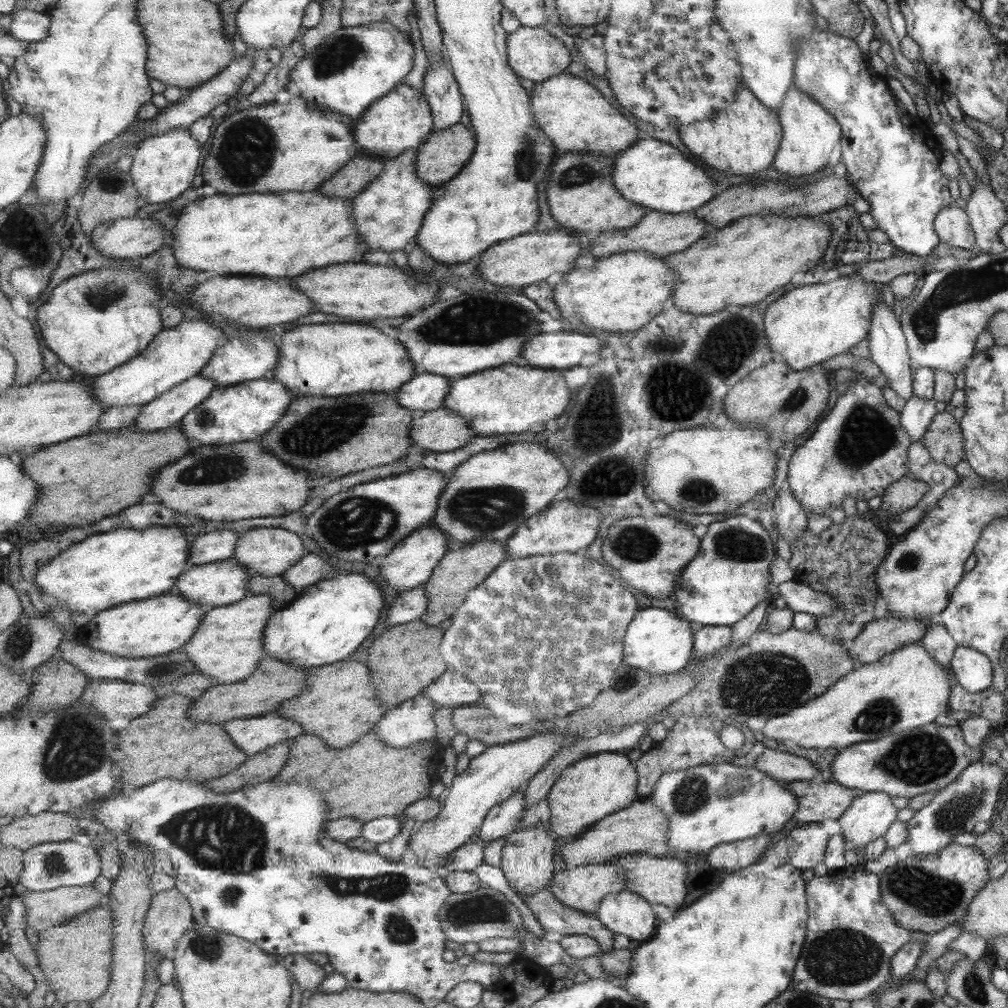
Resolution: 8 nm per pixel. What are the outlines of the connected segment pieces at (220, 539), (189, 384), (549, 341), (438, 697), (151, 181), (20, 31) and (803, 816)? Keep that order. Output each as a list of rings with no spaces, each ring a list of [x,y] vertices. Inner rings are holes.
[[[217,530],[201,534],[190,544],[190,567],[219,562],[235,556],[239,532]]]
[[[200,374],[194,376],[144,405],[141,416],[135,418],[133,425],[147,433],[178,426],[216,388],[214,380]]]
[[[571,328],[533,335],[519,353],[517,363],[531,367],[564,370],[574,368],[583,355],[599,353],[602,340]]]
[[[457,670],[446,671],[423,693],[435,703],[436,708],[466,707],[479,704],[479,700],[482,698],[479,686],[467,681],[467,677],[459,675]]]
[[[190,128],[169,129],[167,134],[161,134],[161,136],[155,136],[155,138],[149,138],[149,140],[145,140],[145,142],[141,142],[135,154],[132,155],[134,163],[130,170],[139,196],[149,205],[171,202],[171,200],[183,196],[183,194],[193,186],[195,174],[197,174],[197,170],[199,170],[199,166],[201,166],[201,156],[203,156],[202,147],[203,146],[193,137]]]
[[[22,9],[14,11],[9,34],[29,42],[41,42],[49,36],[52,20],[48,12]]]
[[[827,780],[822,783],[793,781],[787,784],[787,789],[797,796],[798,808],[794,812],[794,818],[803,823],[822,822],[827,818],[838,819],[859,794],[855,793],[854,796],[851,788]]]

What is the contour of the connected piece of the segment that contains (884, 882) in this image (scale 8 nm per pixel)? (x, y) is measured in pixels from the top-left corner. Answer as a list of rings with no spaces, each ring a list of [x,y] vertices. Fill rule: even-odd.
[[[947,843],[934,855],[907,857],[879,873],[883,903],[904,929],[934,933],[963,919],[974,896],[988,879],[987,863],[977,849]]]

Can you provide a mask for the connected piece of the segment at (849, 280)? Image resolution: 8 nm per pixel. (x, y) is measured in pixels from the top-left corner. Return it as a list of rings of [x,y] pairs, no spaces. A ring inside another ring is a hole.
[[[851,275],[829,283],[793,285],[763,314],[764,333],[773,352],[772,360],[782,360],[799,372],[849,351],[868,336],[871,310],[881,296],[881,286]]]

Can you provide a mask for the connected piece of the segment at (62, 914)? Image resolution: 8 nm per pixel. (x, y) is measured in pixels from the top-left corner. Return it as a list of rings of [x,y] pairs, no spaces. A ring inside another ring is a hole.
[[[92,885],[79,887],[61,887],[47,892],[27,892],[20,896],[21,901],[25,903],[27,911],[26,926],[32,928],[35,932],[45,931],[51,927],[64,925],[70,919],[78,914],[90,911],[106,903],[108,897],[102,896]]]

